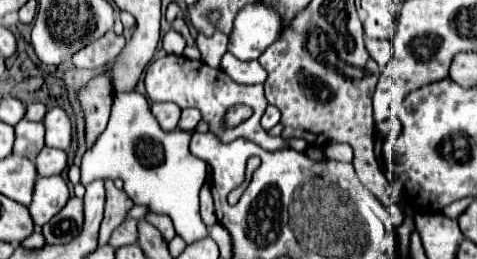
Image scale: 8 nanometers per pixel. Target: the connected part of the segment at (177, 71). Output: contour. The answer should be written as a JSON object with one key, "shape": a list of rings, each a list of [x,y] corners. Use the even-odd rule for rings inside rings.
{"shape":[[[166,55],[162,59],[156,59],[148,65],[146,69],[146,79],[144,79],[144,85],[146,85],[146,93],[148,93],[148,99],[152,103],[162,103],[162,101],[172,101],[176,103],[180,109],[186,109],[186,107],[196,107],[200,109],[202,113],[202,121],[208,123],[210,127],[210,133],[214,133],[222,143],[230,143],[238,137],[244,137],[244,139],[250,139],[254,141],[256,145],[260,145],[262,149],[266,151],[276,151],[280,147],[286,147],[286,143],[280,139],[280,137],[270,137],[262,125],[260,125],[260,117],[264,115],[264,109],[266,109],[266,97],[264,97],[264,87],[262,85],[240,85],[236,81],[232,81],[226,71],[222,69],[212,69],[208,65],[204,65],[202,61],[190,61],[186,57],[178,57],[178,55]],[[238,103],[244,103],[244,105],[250,105],[254,109],[254,115],[244,121],[242,125],[234,127],[234,129],[222,129],[222,115],[238,105]]]}

